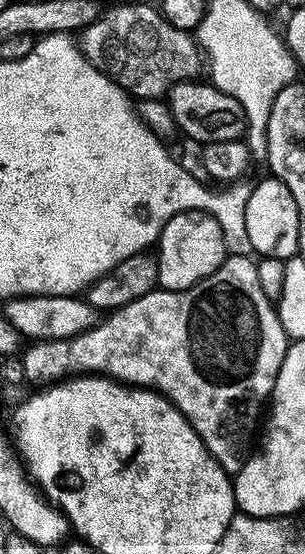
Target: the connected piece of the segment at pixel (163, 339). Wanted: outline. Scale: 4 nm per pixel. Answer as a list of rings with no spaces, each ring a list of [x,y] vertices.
[[[229,255],[211,277],[199,281],[191,289],[154,289],[117,311],[108,312],[88,331],[70,339],[30,342],[19,358],[25,379],[37,383],[33,385],[52,385],[66,377],[96,373],[135,387],[148,387],[165,396],[181,410],[183,417],[187,417],[203,445],[207,445],[211,457],[233,477],[243,469],[254,450],[253,434],[259,431],[257,418],[261,415],[261,406],[264,403],[266,406],[272,396],[275,377],[279,377],[289,345],[274,300],[269,299],[259,285],[256,262],[247,255]]]

